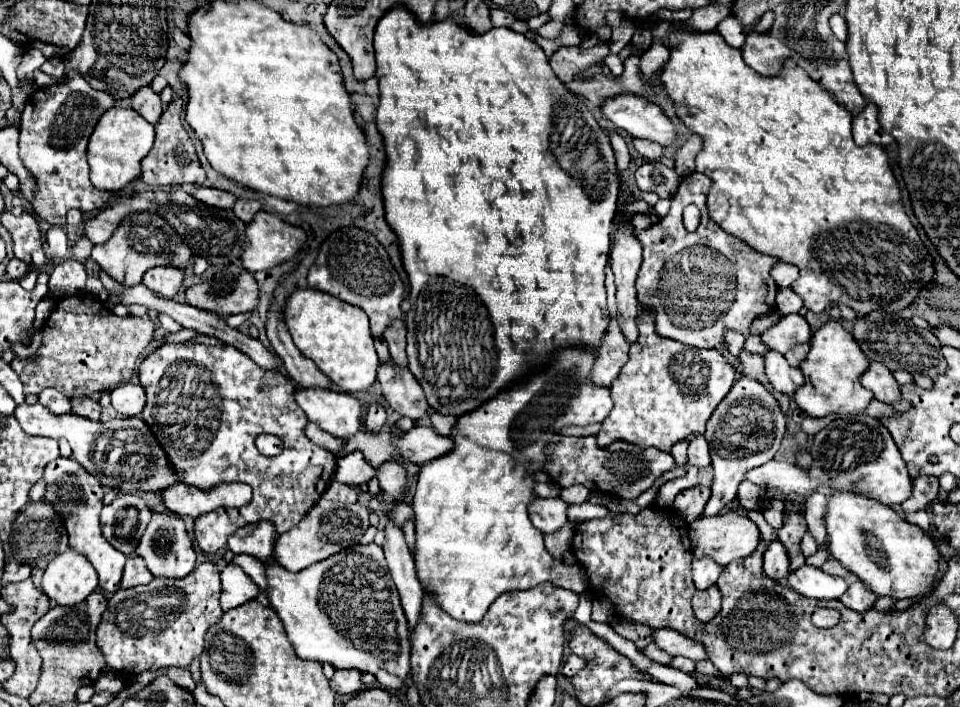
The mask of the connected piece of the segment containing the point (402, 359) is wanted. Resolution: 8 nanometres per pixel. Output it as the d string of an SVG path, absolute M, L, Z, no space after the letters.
M401 320L391 322L391 326L387 328L387 332L383 334L387 346L389 346L389 354L393 356L393 360L407 368L407 354L405 354L405 326Z

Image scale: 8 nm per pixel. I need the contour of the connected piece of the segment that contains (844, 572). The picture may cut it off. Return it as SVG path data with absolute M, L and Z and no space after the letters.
M829 558L829 562L823 564L823 568L825 568L825 572L829 572L829 574L841 576L841 578L851 578L851 572L849 572L839 560L835 560L835 558Z

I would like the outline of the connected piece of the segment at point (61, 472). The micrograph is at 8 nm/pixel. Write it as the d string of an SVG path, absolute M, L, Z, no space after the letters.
M57 458L57 460L49 462L45 466L43 480L47 482L43 502L53 506L57 510L57 514L63 518L63 524L69 534L69 546L73 550L77 550L79 554L83 554L95 566L95 570L99 574L99 586L103 588L103 592L107 592L107 594L117 592L127 556L123 552L111 548L111 544L107 542L107 538L101 532L99 512L103 508L103 486L79 462L75 462L71 458Z

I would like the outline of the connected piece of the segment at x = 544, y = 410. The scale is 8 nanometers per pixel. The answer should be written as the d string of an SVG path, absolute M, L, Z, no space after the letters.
M559 348L551 362L531 370L525 378L489 398L473 412L459 416L451 428L451 434L447 436L451 438L453 448L421 466L411 502L417 530L417 546L413 552L415 566L425 590L435 594L437 604L449 616L457 620L479 622L489 604L501 596L501 592L527 590L541 582L553 582L573 592L587 590L587 578L579 564L565 566L545 550L543 534L535 532L535 526L531 524L529 506L537 498L533 490L537 484L533 472L543 470L549 460L545 454L549 438L545 436L553 436L565 426L601 424L613 408L609 388L591 380L593 364L595 354L589 348Z

